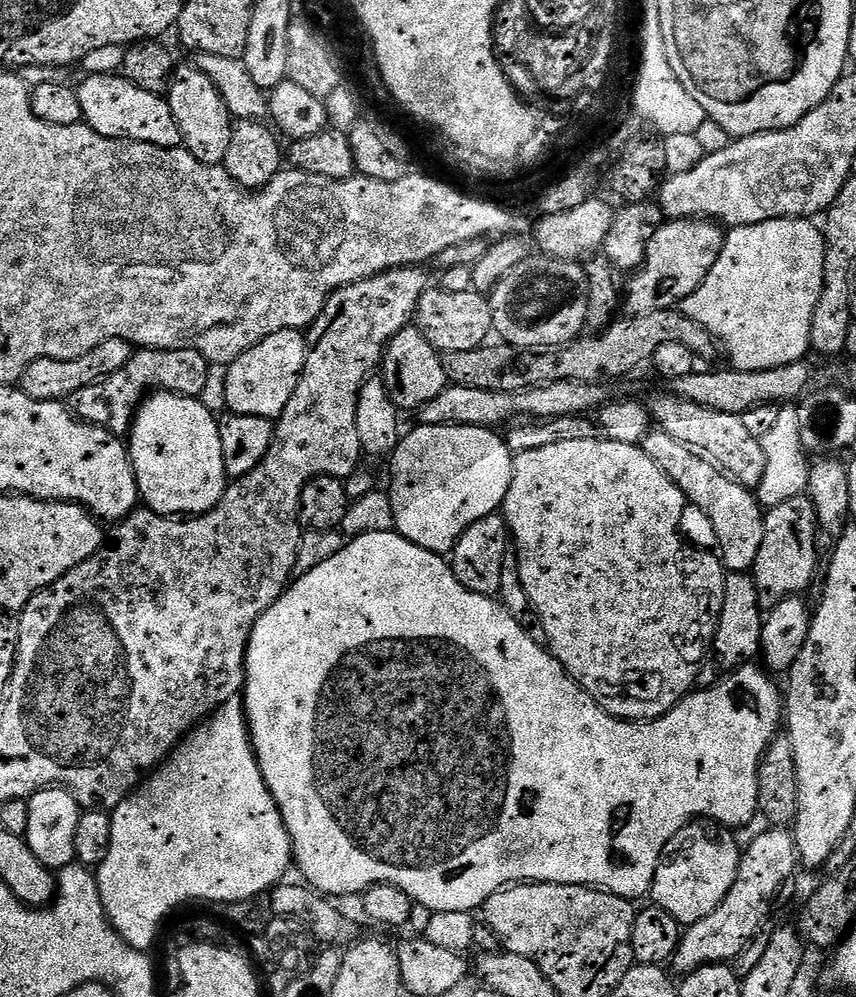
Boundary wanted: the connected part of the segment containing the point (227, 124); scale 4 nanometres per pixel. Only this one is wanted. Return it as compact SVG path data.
M195 66L177 67L172 83L168 86L166 99L174 114L174 122L178 122L183 147L194 158L198 158L198 162L223 165L226 150L230 150L234 118L229 114L226 102L222 94L218 94L214 82L210 82L205 72Z

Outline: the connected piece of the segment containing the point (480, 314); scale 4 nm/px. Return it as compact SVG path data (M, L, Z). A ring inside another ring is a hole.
M443 286L429 287L422 294L416 307L414 324L424 335L426 342L430 342L430 346L434 346L441 354L482 348L494 332L490 299L485 293L470 291L454 294Z

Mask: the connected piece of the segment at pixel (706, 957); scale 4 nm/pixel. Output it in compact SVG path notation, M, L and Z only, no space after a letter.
M776 826L750 842L750 846L743 849L734 886L730 886L730 894L726 894L722 906L718 906L714 914L706 914L702 922L694 922L683 929L678 950L670 961L671 967L676 967L680 974L687 974L707 964L735 961L748 942L767 925L764 923L767 922L780 891L783 888L788 892L795 890L795 882L788 879L800 867L796 837L791 831Z

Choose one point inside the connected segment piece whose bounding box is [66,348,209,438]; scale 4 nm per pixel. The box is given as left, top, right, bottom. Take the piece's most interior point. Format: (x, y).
(111, 403)

